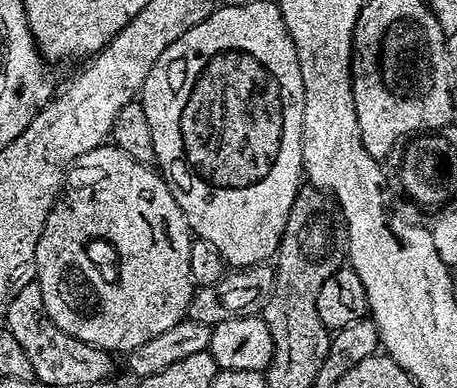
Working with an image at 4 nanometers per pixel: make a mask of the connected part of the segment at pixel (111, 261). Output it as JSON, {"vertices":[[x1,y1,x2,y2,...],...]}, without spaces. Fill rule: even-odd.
{"vertices":[[104,144,85,152,85,156,78,158,68,169,66,178,71,182,71,210,67,210,67,215,60,220,59,234,51,234,50,228,44,228,41,240,37,240,35,269,43,308,61,332,87,345,111,352,115,349,122,352,136,350,139,338,153,340,151,334,161,336,161,332,173,328,187,313,187,304,193,293,191,228,162,174,133,160,114,144],[87,234,123,238,123,242,119,242,119,246,99,242,99,246,87,246,87,250,81,250,79,246],[139,242,159,242,159,262,139,262],[67,248,69,252,75,248,77,256,87,258,103,284,109,288,115,286,113,296,105,298,107,304,87,306,77,304,73,298,69,298,69,302,61,298,59,274,67,270,67,264,63,264,69,262],[85,314,97,316,85,319],[151,326,159,326,159,330,151,330]]}

